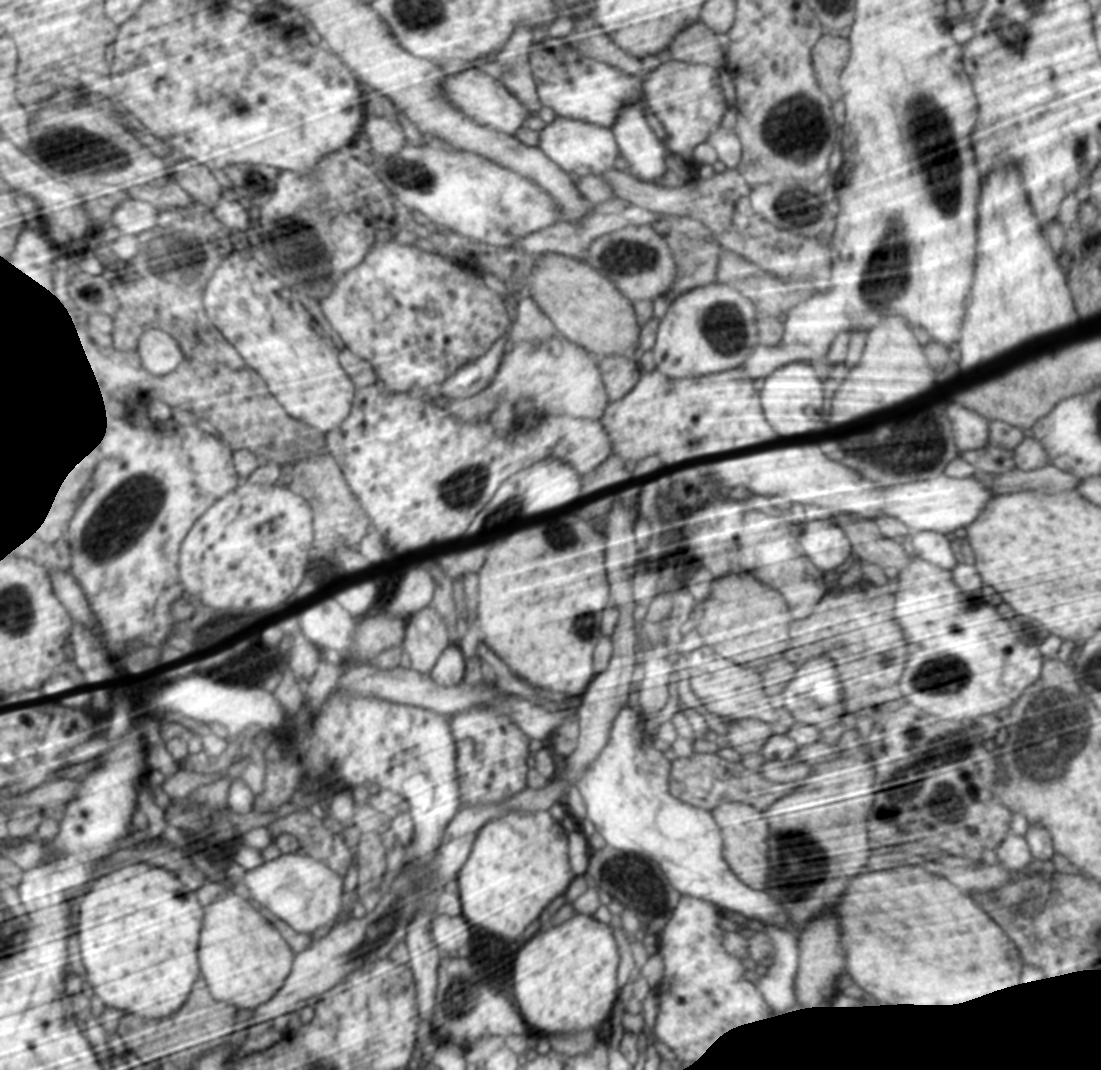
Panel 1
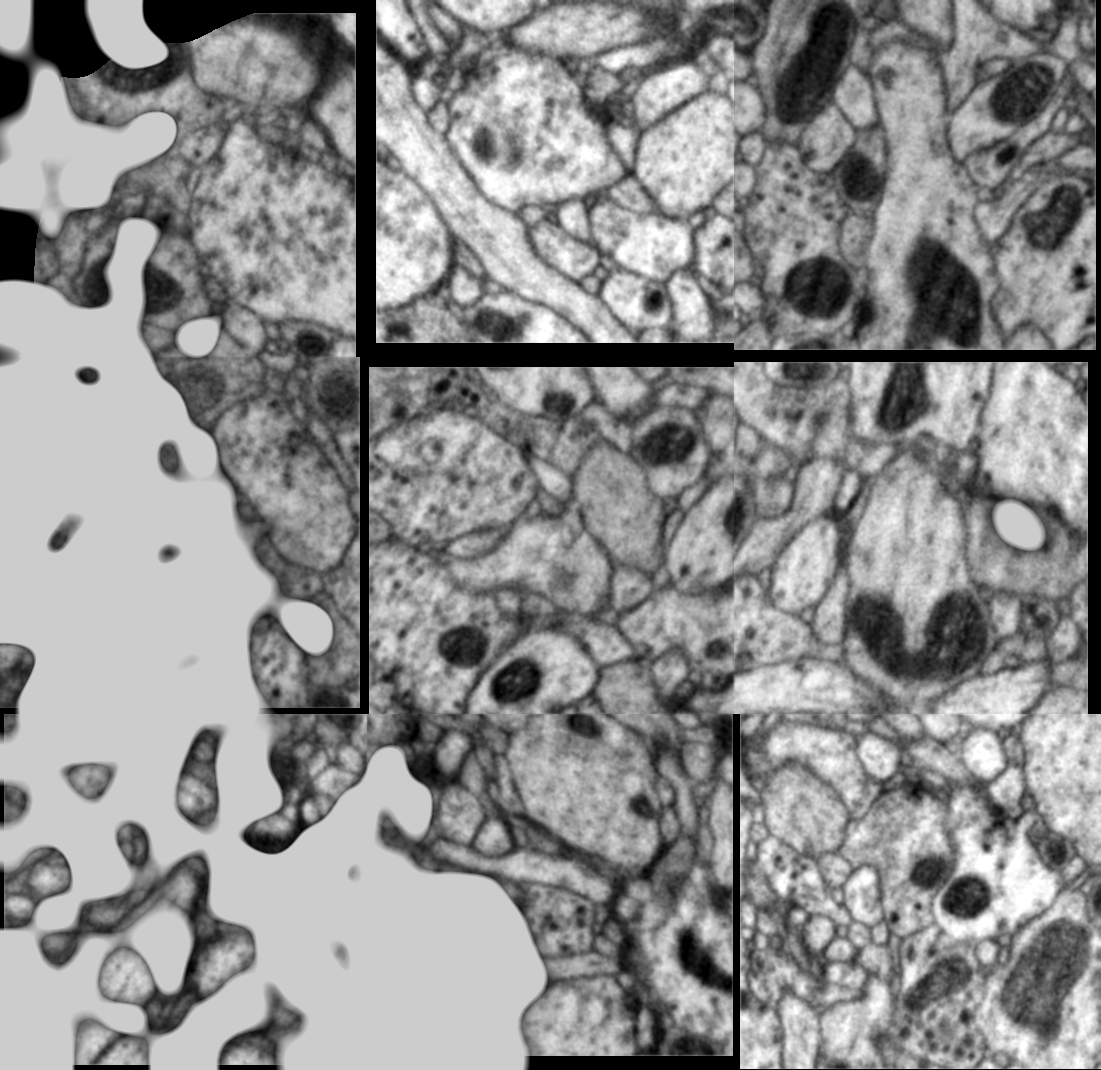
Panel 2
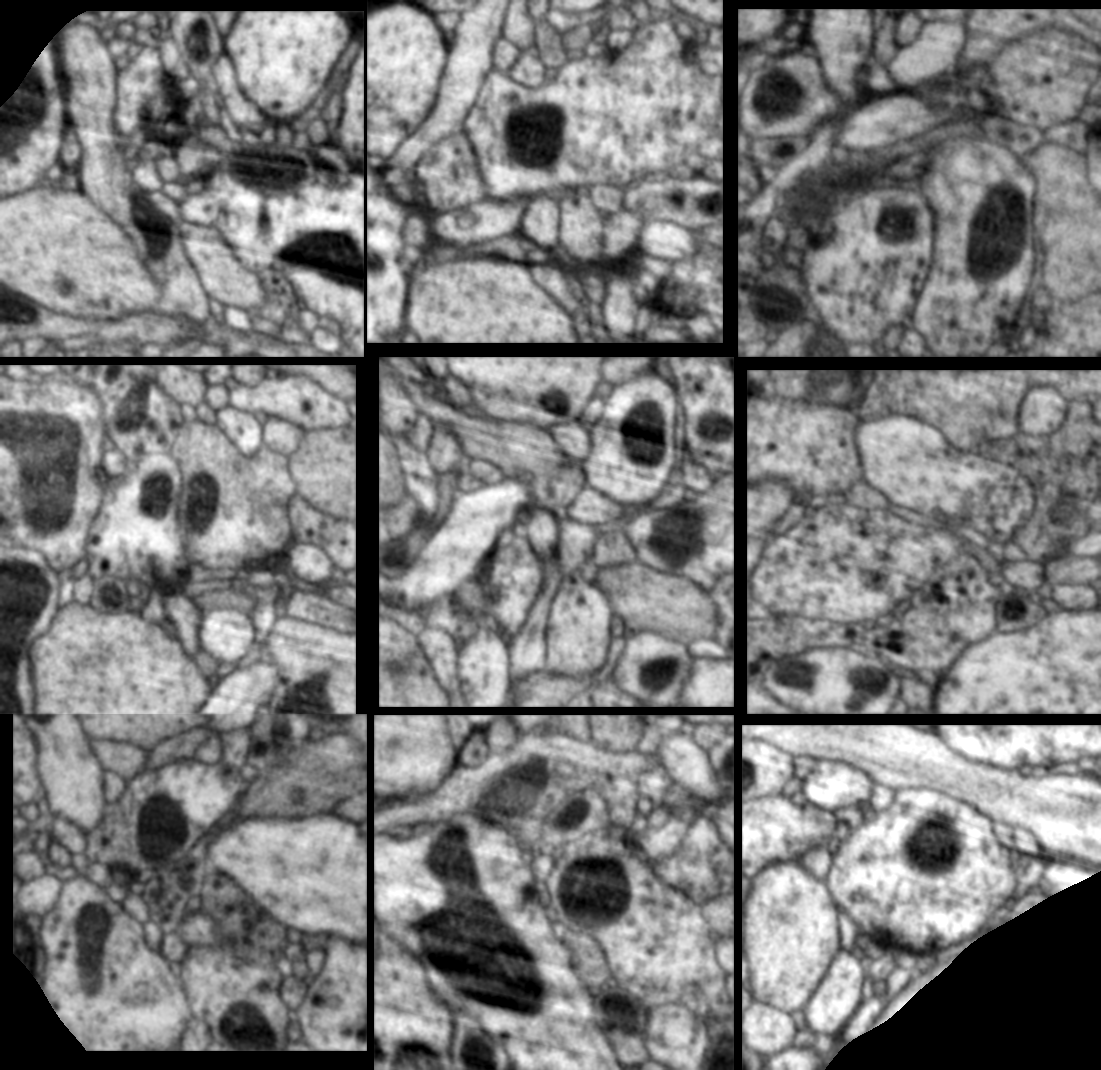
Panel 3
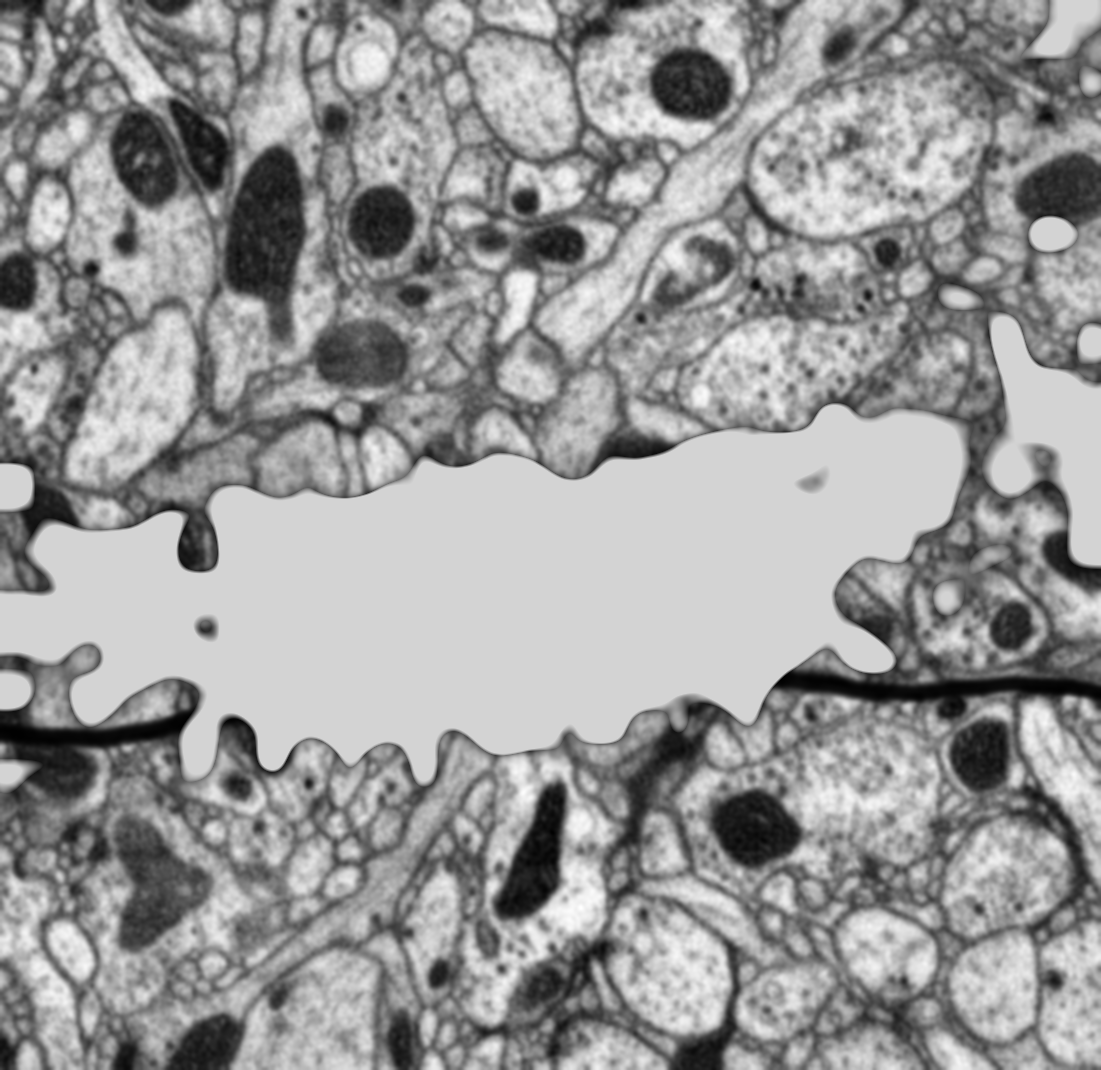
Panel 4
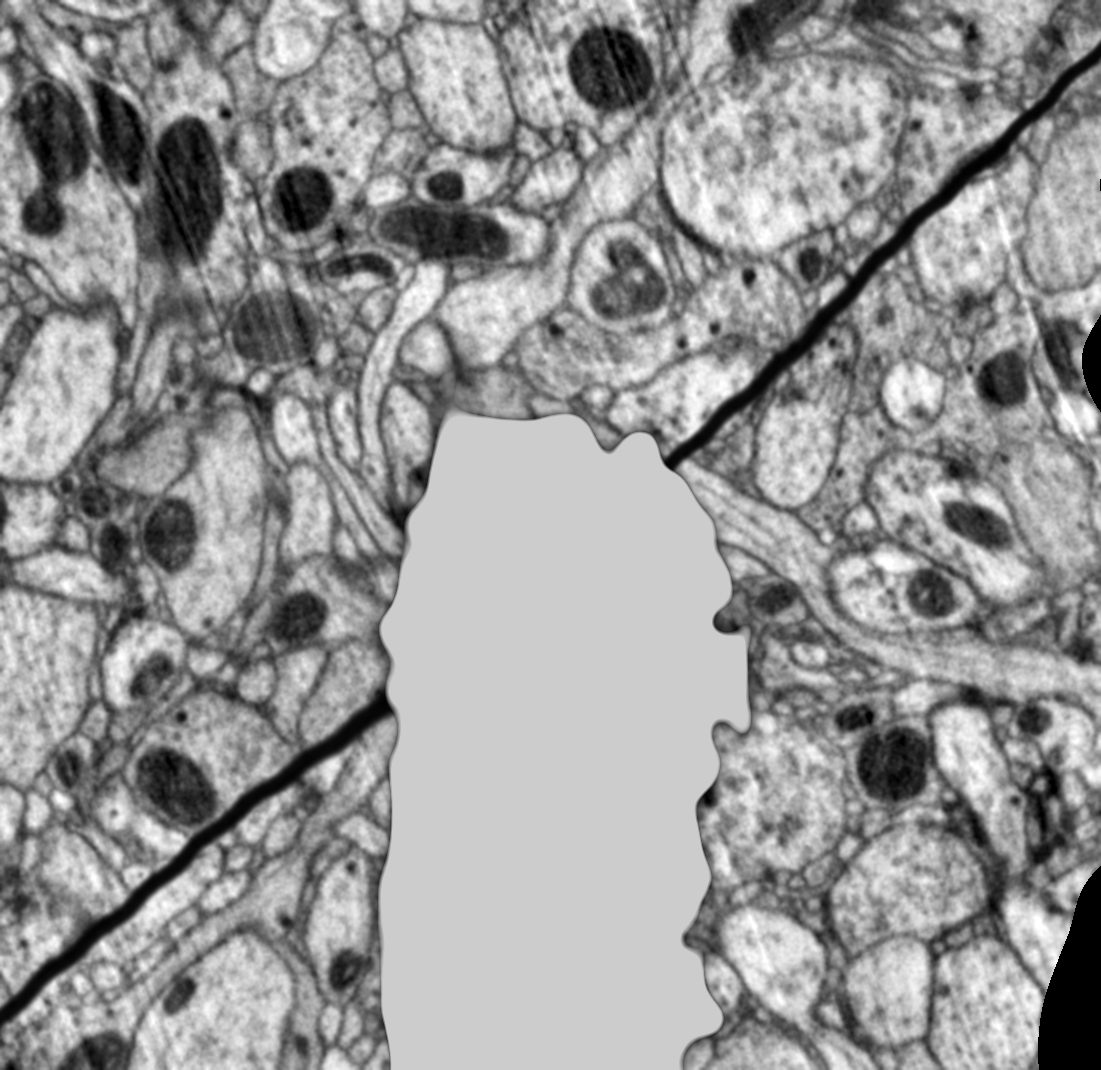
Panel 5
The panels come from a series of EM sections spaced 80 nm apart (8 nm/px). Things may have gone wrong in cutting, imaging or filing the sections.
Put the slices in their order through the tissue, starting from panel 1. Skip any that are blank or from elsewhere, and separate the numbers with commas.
1, 2, 3, 4, 5

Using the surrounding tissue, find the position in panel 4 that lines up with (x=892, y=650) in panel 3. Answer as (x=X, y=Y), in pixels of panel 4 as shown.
(x=759, y=273)

